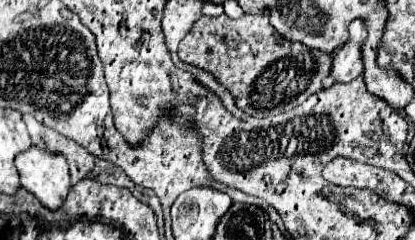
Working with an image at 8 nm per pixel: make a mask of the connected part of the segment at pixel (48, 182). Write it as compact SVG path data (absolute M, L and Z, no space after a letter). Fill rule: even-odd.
M30 146L30 150L18 154L16 168L20 172L20 184L46 208L54 210L62 206L70 188L68 164L62 154Z

